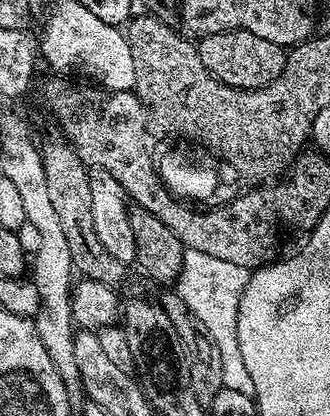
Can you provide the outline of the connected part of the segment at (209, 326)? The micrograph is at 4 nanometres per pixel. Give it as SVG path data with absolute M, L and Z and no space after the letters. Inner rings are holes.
M186 250L181 278L175 284L178 295L183 297L187 309L199 317L199 321L207 329L217 347L219 361L223 365L223 386L227 389L239 389L239 393L253 395L253 381L247 365L243 363L243 353L239 351L237 336L237 314L239 301L249 284L251 271L248 267L231 265L231 261L219 261L219 257L211 257L211 253L199 253Z

